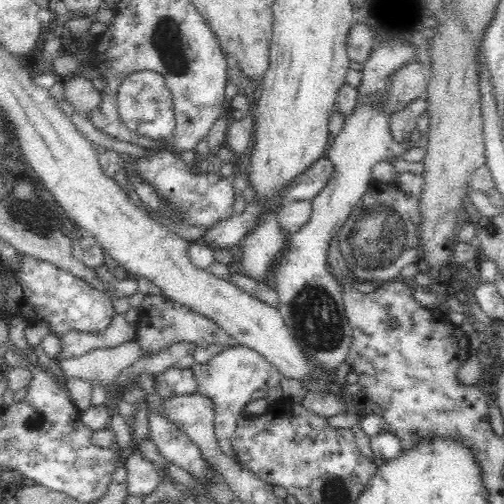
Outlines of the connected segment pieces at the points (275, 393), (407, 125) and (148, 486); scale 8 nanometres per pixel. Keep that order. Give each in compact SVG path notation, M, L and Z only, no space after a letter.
M241 345L221 350L216 356L212 356L206 364L195 363L193 374L196 381L198 381L197 392L209 396L214 403L213 423L220 451L232 457L238 465L245 467L239 462L234 450L238 414L250 402L250 397L256 390L265 390L265 397L271 404L285 399L280 385L281 375L258 352Z
M422 96L404 106L402 110L391 114L392 138L398 143L404 143L406 138L412 134L416 128L418 118L427 115L428 98Z
M134 446L125 455L128 492L144 498L158 486L161 480L158 469Z

